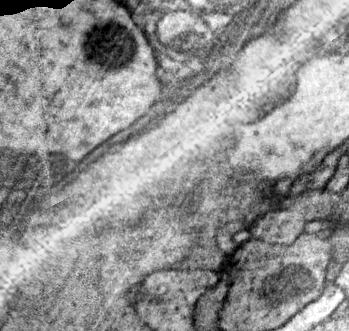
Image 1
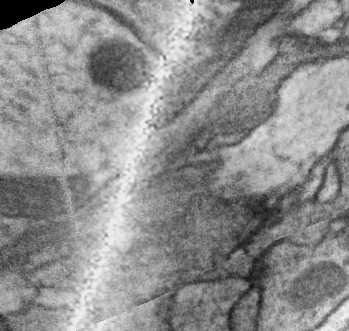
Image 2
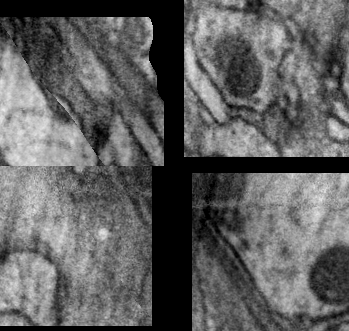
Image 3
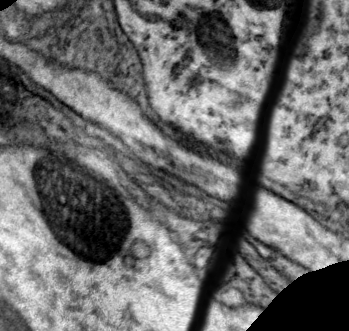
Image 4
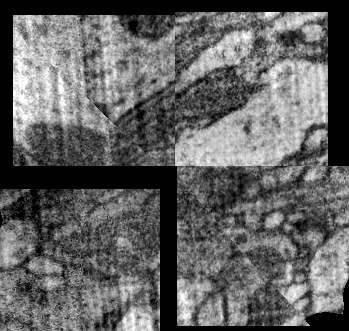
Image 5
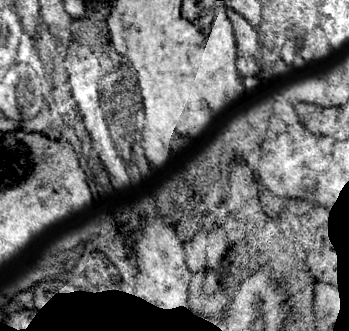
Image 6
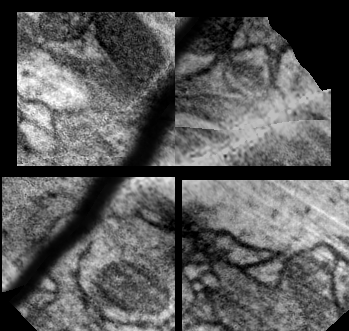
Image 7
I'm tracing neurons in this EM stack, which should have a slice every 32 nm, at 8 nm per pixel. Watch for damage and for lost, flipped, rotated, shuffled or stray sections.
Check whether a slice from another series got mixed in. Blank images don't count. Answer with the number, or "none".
4

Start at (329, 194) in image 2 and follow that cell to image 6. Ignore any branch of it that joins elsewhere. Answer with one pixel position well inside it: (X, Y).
(250, 6)

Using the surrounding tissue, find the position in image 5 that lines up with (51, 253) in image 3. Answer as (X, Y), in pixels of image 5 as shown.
(118, 311)

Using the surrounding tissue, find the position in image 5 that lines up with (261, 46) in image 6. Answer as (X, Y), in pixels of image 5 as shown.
(286, 191)

